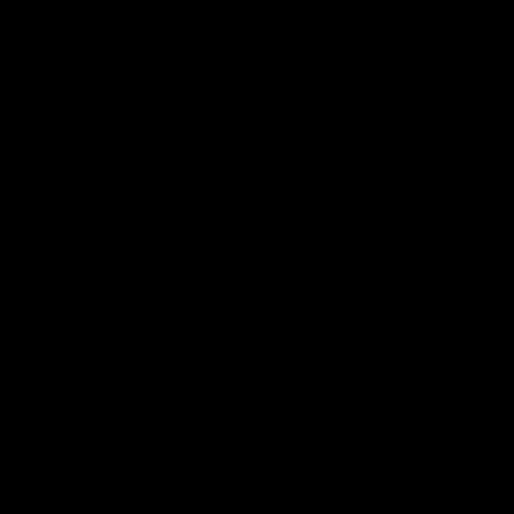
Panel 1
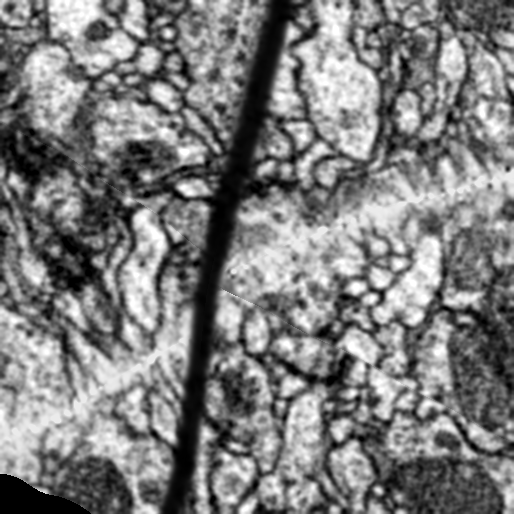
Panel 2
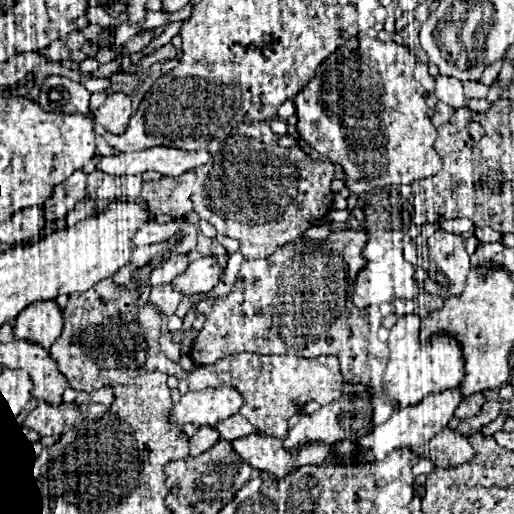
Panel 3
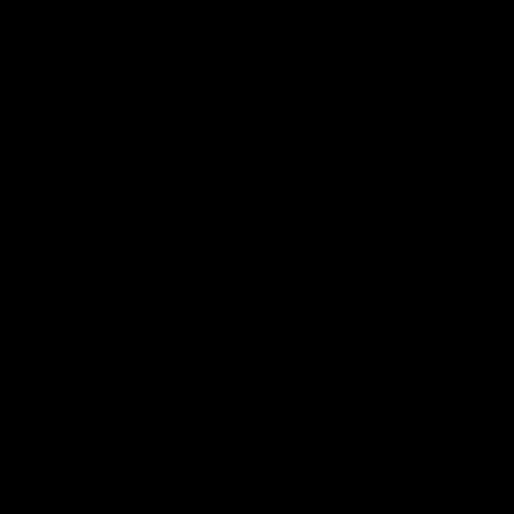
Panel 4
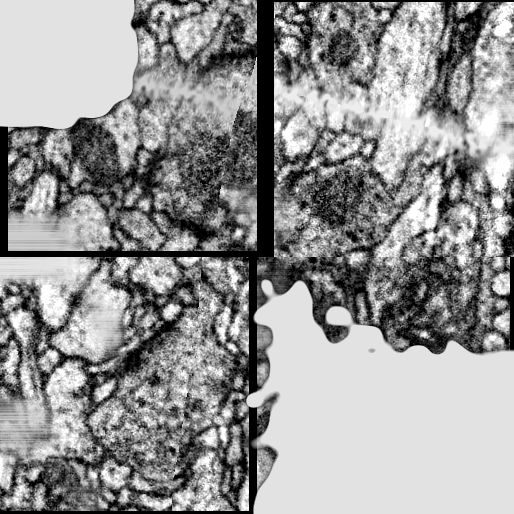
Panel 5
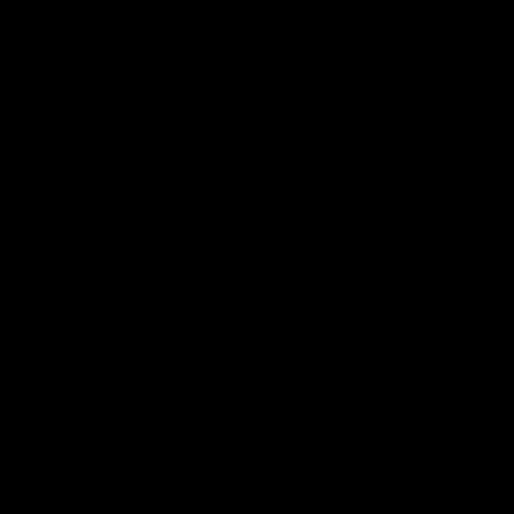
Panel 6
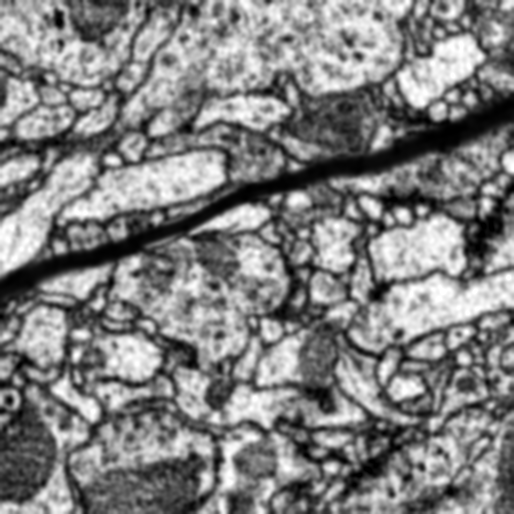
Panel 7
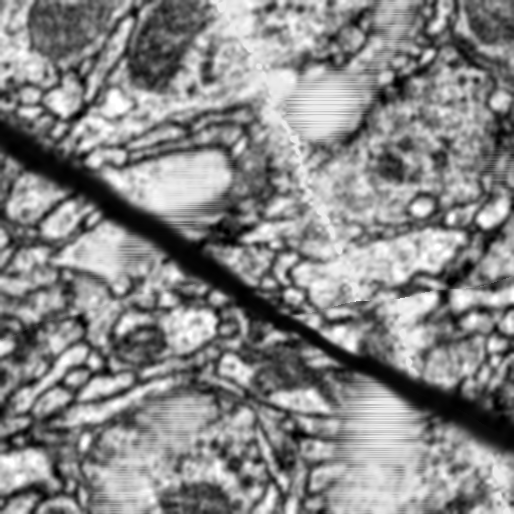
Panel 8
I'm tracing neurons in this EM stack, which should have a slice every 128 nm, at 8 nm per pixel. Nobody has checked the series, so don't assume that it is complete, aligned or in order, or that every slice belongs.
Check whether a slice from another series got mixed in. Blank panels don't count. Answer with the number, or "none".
none

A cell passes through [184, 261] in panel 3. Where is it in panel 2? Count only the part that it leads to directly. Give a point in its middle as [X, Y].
[229, 317]

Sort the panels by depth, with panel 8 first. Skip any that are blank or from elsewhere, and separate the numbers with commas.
8, 7, 2, 5, 3

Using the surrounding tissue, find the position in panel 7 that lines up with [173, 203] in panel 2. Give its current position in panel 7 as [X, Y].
[279, 168]

